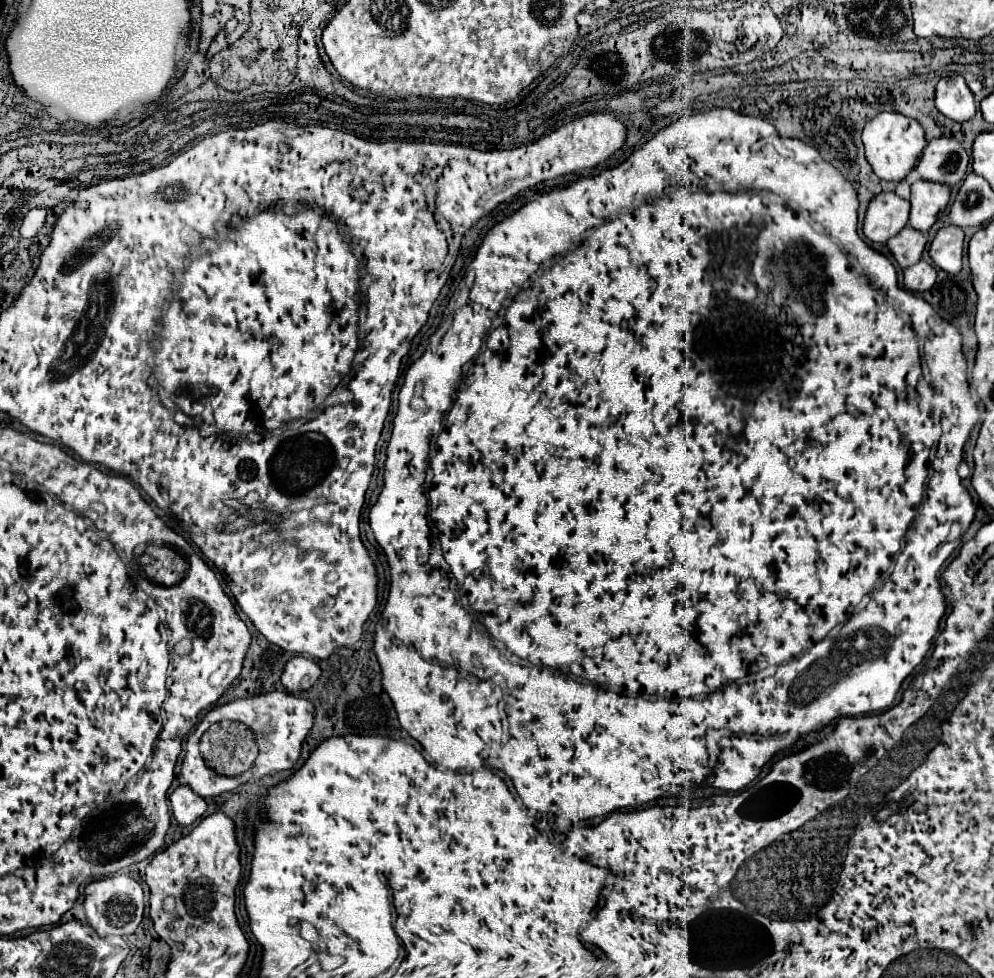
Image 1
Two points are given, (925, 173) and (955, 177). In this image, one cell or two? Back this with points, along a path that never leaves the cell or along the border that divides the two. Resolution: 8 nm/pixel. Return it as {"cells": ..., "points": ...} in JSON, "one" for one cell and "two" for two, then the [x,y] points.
{"cells":"one","points":[[940,175]]}

